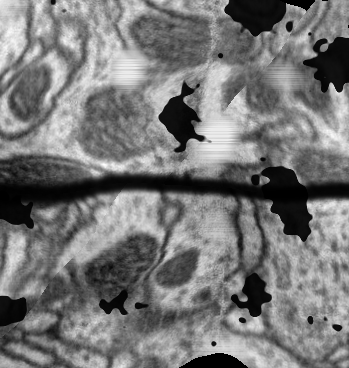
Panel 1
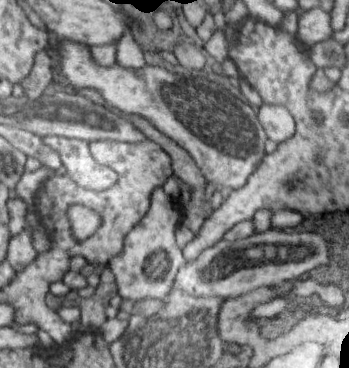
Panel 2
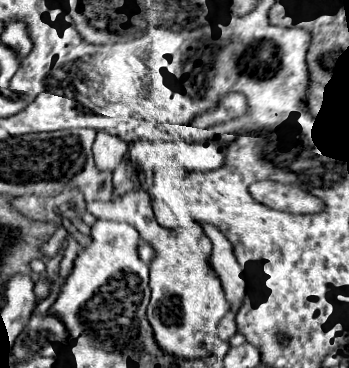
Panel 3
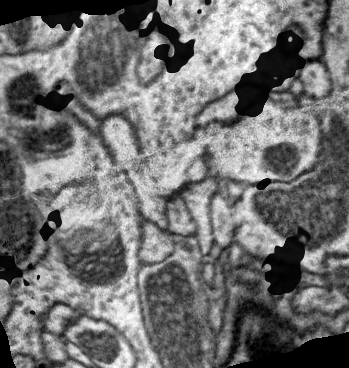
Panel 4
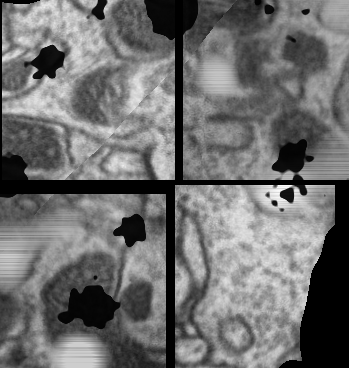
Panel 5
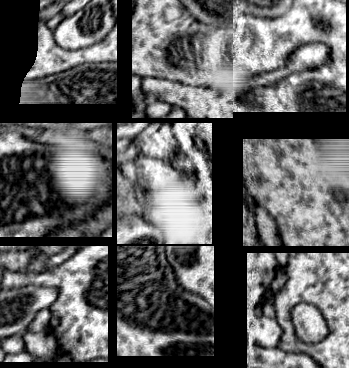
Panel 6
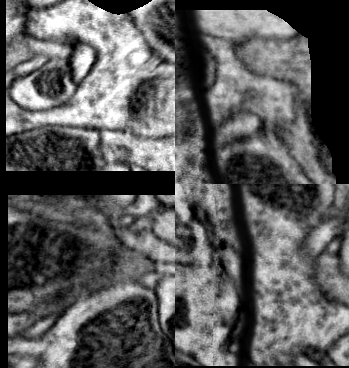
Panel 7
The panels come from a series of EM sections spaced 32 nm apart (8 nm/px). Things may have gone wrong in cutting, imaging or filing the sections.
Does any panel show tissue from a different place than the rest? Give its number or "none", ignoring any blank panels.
2

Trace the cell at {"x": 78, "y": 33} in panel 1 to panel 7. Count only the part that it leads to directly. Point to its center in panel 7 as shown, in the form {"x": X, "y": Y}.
{"x": 84, "y": 61}

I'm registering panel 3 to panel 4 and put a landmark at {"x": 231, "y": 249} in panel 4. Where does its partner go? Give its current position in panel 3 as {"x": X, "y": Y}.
{"x": 88, "y": 235}

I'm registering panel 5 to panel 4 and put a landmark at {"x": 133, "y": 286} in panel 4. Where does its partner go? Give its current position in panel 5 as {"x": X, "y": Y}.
{"x": 55, "y": 118}

